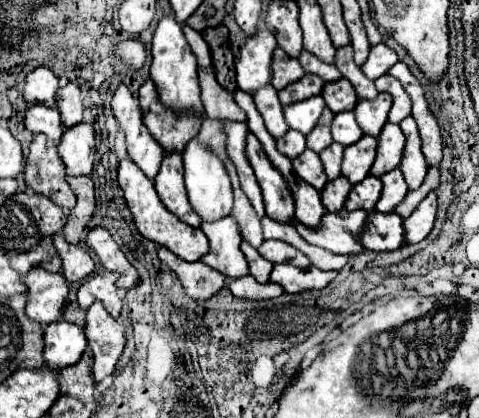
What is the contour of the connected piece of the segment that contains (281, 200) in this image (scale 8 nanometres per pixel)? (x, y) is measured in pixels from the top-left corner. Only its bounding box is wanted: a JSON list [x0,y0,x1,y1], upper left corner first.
[246,132,294,224]

